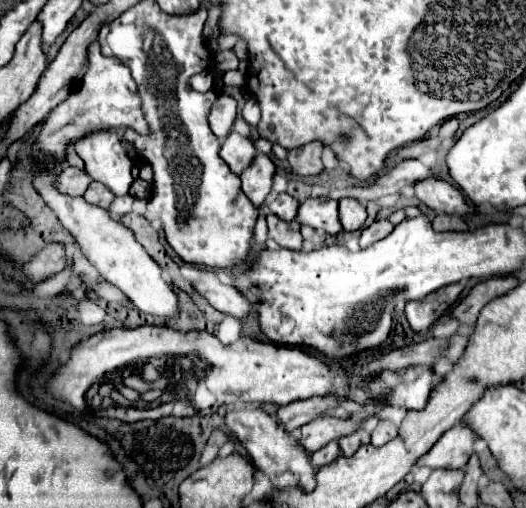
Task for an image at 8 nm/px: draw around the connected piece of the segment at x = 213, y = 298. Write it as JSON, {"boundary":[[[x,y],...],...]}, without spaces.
{"boundary":[[[199,268],[201,276],[203,276],[203,282],[195,286],[195,290],[207,298],[207,302],[223,312],[223,314],[229,314],[237,320],[245,320],[251,312],[253,312],[253,306],[251,302],[235,288],[235,286],[229,286],[229,284],[223,284],[215,272],[209,272],[205,268]]]}

